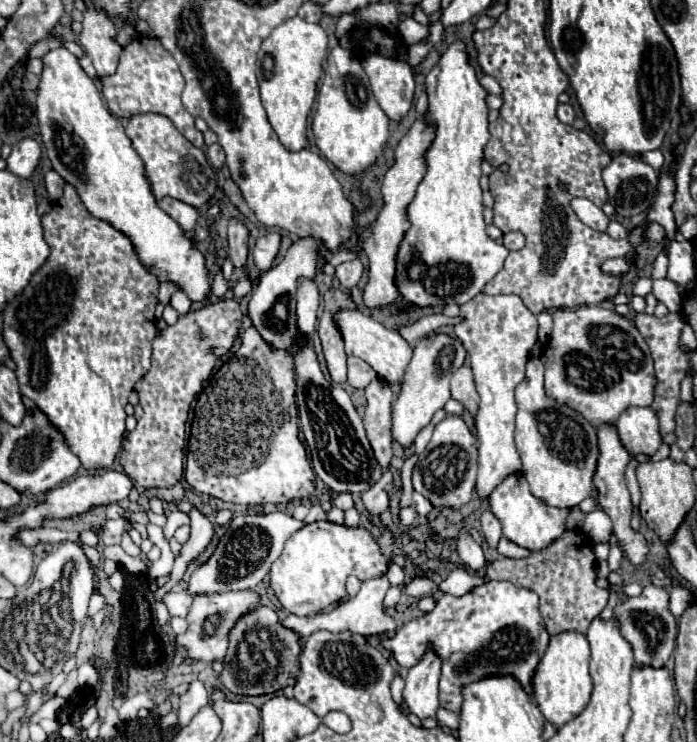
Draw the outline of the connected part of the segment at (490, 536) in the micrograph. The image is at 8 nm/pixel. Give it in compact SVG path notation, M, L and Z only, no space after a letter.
M489 509L481 513L481 531L485 535L485 541L491 547L497 547L497 541L503 537L501 535L501 523L499 523L499 519Z

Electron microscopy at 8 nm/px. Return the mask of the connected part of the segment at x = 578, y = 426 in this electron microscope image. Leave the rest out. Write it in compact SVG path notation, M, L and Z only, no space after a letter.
M541 359L527 361L525 381L519 383L517 397L517 427L515 445L523 461L523 477L529 481L531 493L553 507L575 507L593 493L593 473L599 457L595 427L591 427L583 415L575 409L555 403L547 397L543 387L545 367Z

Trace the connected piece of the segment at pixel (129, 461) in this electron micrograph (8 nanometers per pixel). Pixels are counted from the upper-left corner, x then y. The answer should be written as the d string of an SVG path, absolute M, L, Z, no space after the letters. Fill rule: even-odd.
M221 299L217 303L207 303L203 309L187 313L179 317L179 321L155 337L153 343L153 367L151 371L135 385L139 393L139 405L143 407L143 417L137 421L137 427L131 433L125 433L119 461L123 471L131 477L131 481L139 487L173 487L179 483L183 475L183 457L185 457L185 423L189 417L189 407L197 393L203 389L203 381L211 375L217 359L231 349L237 339L239 323L241 323L241 309L235 299Z

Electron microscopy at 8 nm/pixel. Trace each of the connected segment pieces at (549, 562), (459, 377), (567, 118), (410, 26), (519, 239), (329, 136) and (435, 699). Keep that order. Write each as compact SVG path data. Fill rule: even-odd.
M565 531L551 547L545 547L543 551L533 553L525 559L497 559L489 565L485 579L477 577L464 569L453 570L447 579L439 584L439 589L456 597L463 596L472 588L481 585L483 581L511 581L513 585L527 587L535 591L541 599L541 615L545 621L545 627L551 635L575 629L585 633L591 619L595 619L607 605L609 591L599 589L595 585L595 555L591 551L591 545L587 537L581 531Z
M463 365L455 371L453 379L451 379L451 397L461 401L467 411L471 411L473 415L477 413L477 405L479 405L479 393L475 389L475 381L473 381L473 373L469 365Z
M569 103L559 105L559 107L557 107L557 117L559 117L561 123L565 123L565 125L573 125L573 121L575 121L575 109L573 109Z
M409 17L409 19L405 19L405 21L399 23L397 31L399 31L399 37L403 39L405 45L415 45L415 43L419 43L419 41L423 41L423 39L429 37L431 25L421 25L413 17Z
M511 231L511 233L505 233L503 237L503 245L509 249L509 251L519 251L525 247L525 235L521 231Z
M333 49L329 55L329 69L317 95L317 109L313 115L313 135L319 151L343 173L365 171L379 155L389 139L389 117L383 113L375 95L367 87L367 77L361 63L347 49Z
M427 647L423 659L409 669L403 689L405 703L419 719L435 717L439 709L439 677L441 659L431 647Z

